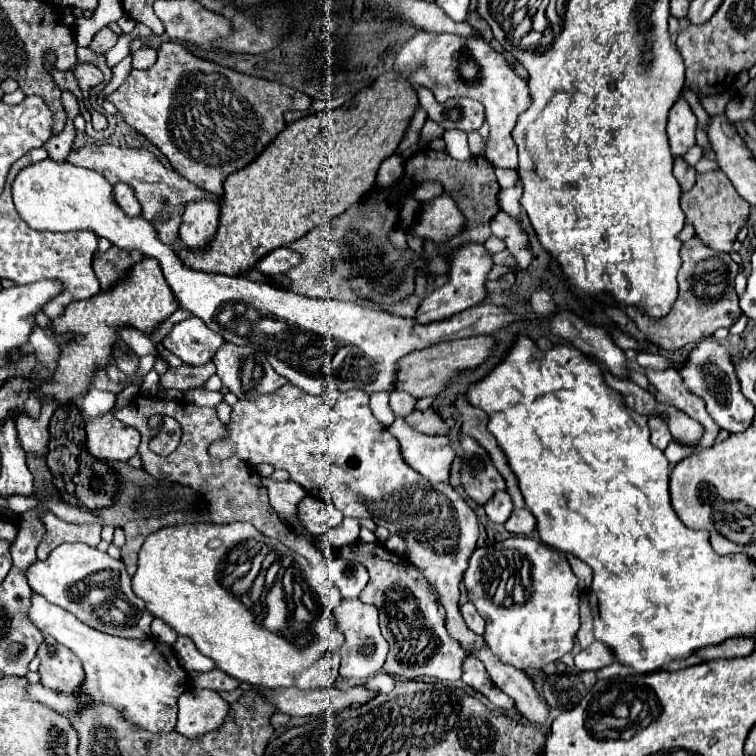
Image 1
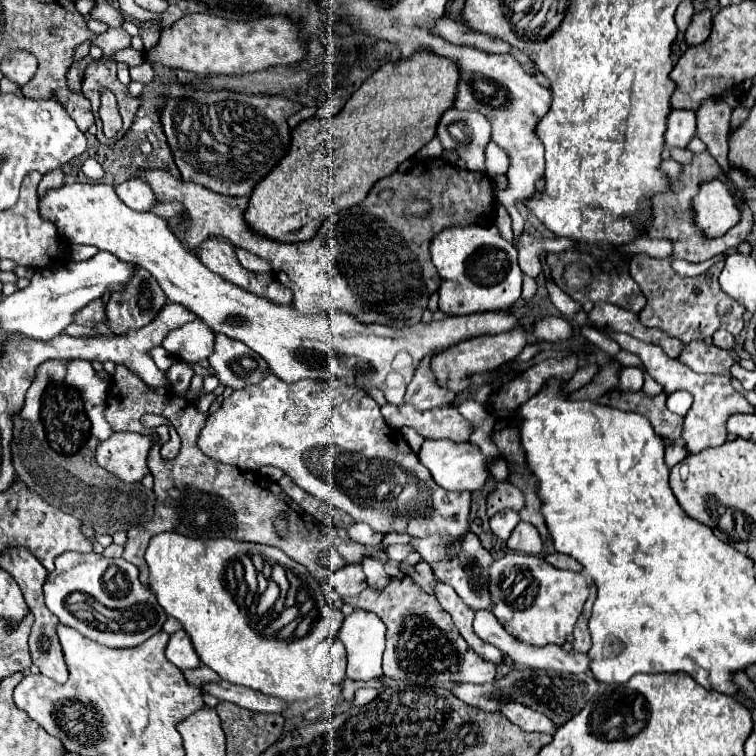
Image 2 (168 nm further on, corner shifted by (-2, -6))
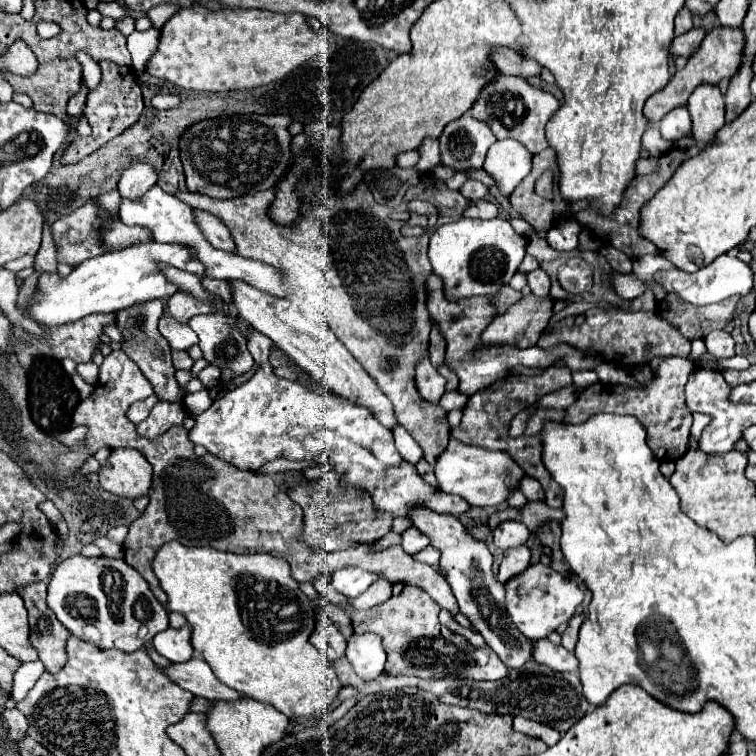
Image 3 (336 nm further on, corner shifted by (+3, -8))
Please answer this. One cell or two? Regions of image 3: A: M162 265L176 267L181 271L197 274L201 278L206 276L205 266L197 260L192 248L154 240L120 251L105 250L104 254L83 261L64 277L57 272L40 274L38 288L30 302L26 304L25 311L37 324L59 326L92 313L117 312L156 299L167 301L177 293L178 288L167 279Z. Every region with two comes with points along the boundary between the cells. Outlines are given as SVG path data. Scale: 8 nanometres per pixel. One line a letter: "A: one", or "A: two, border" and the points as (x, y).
A: one

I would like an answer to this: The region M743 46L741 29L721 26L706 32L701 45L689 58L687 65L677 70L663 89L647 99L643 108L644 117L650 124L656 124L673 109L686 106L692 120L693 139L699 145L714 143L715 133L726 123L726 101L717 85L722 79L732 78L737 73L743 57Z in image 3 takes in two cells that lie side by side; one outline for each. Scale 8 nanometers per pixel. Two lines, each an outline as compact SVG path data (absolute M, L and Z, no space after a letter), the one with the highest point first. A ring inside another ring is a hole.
M721 26L721 28L706 32L701 45L689 58L687 65L683 69L677 70L675 76L670 78L669 83L663 89L647 99L643 108L644 117L650 121L650 124L656 124L673 109L687 106L689 97L697 86L705 83L718 85L722 79L732 78L741 65L743 46L744 37L741 29Z
M717 85L697 86L687 102L692 137L699 145L714 143L715 133L726 123L726 101Z

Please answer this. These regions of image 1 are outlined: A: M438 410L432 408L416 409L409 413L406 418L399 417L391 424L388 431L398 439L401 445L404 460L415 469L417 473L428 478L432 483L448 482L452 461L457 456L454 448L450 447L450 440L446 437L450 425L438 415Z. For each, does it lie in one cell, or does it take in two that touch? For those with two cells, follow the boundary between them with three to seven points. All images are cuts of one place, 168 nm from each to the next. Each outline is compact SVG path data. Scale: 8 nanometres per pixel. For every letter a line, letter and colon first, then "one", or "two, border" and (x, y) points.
A: two, border (405, 418), (414, 428), (428, 434), (444, 436)

